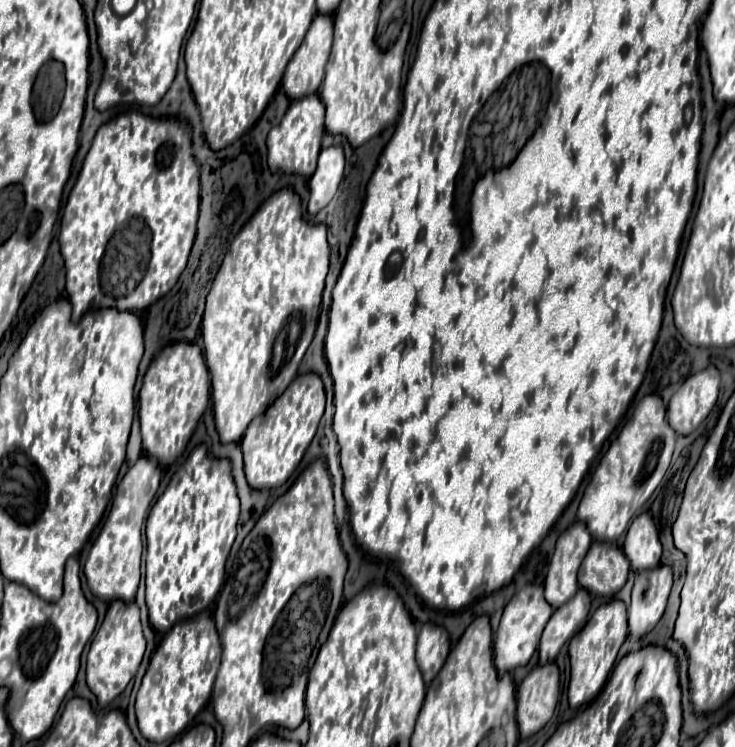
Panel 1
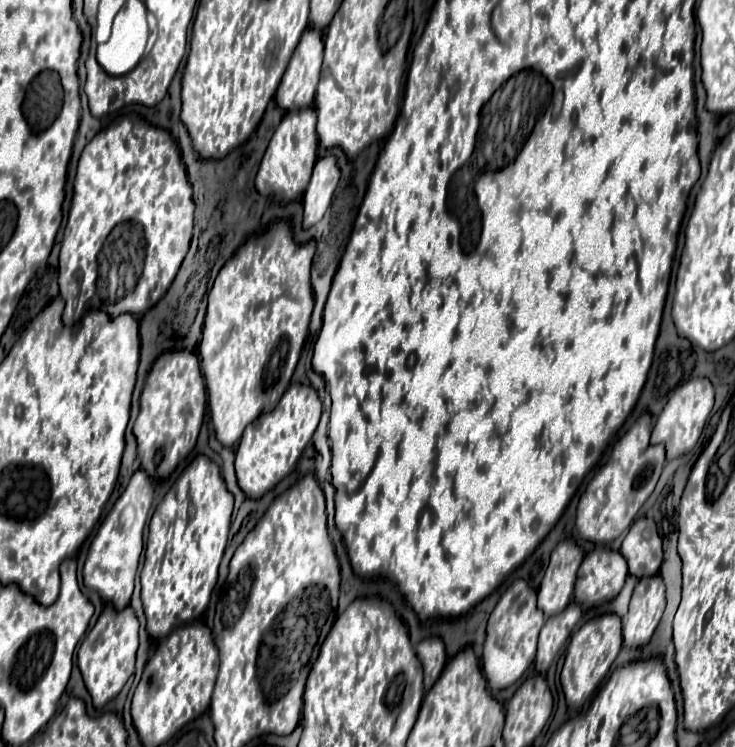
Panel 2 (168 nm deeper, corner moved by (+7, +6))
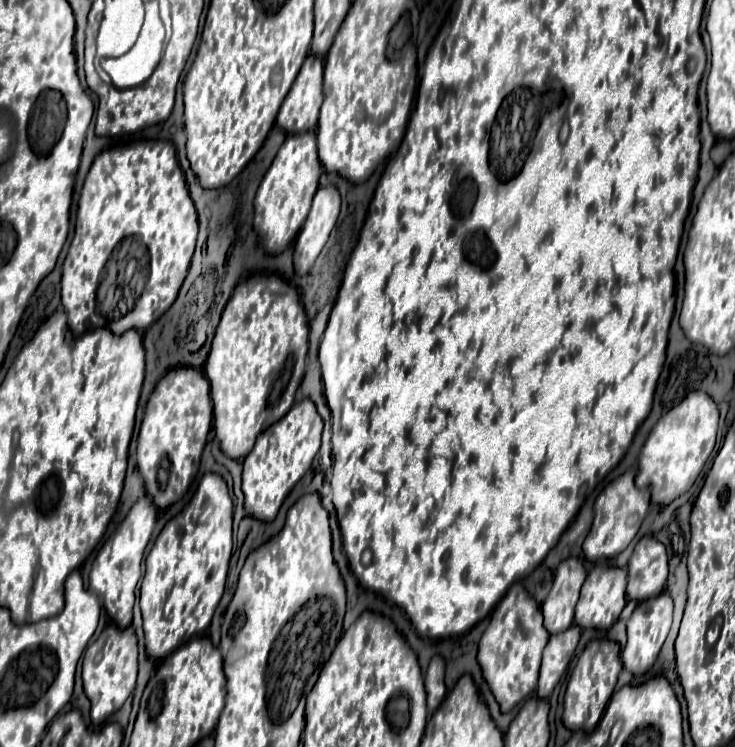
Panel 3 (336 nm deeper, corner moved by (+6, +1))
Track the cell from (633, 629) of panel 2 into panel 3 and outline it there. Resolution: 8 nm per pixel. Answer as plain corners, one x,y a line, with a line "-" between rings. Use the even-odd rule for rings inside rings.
666,592
640,602
628,620
628,642
622,650
624,668
628,668
636,676
644,674
654,664
654,660
668,636
670,624
672,624
672,598

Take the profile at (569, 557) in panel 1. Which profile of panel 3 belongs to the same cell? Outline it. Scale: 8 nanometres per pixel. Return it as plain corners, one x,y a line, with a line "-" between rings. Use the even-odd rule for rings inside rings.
566,558
558,564
552,590
542,604
544,626
550,634
564,632
574,622
574,606
584,580
586,570
576,558

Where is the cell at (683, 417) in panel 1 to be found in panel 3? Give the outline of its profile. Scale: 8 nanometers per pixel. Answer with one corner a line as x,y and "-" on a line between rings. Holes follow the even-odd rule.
704,390
690,392
680,404
676,404
656,422
640,452
636,474
636,486
652,488
652,504
666,506
694,484
710,452
714,450
716,430
718,430
718,406

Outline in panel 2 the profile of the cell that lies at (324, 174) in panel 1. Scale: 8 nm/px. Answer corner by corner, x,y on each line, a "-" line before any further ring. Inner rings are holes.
329,155
319,159
313,169
309,187
303,195
303,209
305,209
303,229
309,229
323,219
325,211
331,205
337,183
339,183
339,167
335,163
335,157

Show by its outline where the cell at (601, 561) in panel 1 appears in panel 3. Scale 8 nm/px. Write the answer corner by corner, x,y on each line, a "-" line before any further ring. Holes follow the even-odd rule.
594,566
586,582
582,584
580,590
580,600
576,604
576,624
580,628
598,628
598,630
608,630
616,618
620,616
622,608
626,606
626,578
628,570
626,568
616,568
616,566

